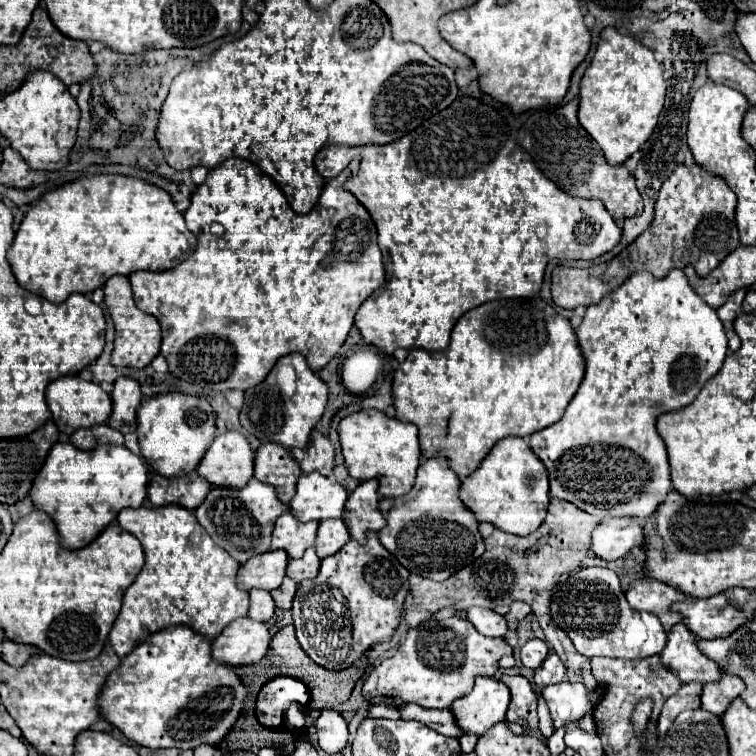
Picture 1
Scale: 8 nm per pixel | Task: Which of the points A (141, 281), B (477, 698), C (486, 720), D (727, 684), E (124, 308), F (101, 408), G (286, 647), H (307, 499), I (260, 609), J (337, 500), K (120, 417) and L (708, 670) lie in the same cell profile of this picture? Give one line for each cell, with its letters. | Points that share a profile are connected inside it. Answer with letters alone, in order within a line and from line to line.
A
B C
D
E
F
G
H J
I
K
L

